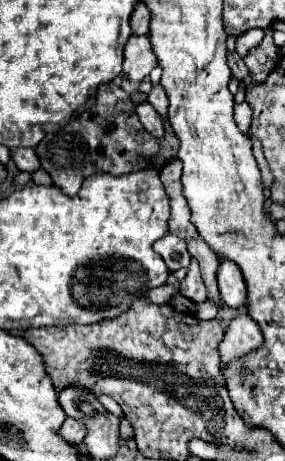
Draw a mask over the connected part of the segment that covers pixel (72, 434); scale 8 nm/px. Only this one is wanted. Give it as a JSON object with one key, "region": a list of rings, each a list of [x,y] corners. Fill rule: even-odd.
{"region":[[[68,417],[68,419],[62,423],[62,427],[60,427],[60,437],[66,439],[68,443],[72,443],[72,445],[80,445],[82,439],[84,439],[84,435],[86,435],[86,429],[84,429],[84,425],[82,425],[80,421],[76,421],[76,419],[70,419],[70,417]]]}

